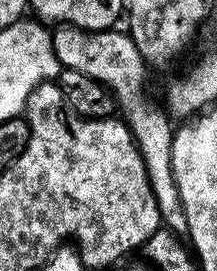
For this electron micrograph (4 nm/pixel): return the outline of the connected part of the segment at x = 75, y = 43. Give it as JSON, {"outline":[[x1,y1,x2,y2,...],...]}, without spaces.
{"outline":[[60,25,52,31,52,44,61,68,77,71,95,79,97,83,107,88,122,111,124,107,125,115,122,115,122,119,127,123,128,130,132,133,132,140,136,142,137,149,142,153,142,161,150,177,150,189,154,189,154,201,158,201,161,224,184,237,188,234,186,213,182,209,182,197,178,197,178,185,174,181,172,172,174,123,163,110,160,112,144,104,146,60,142,57,138,45,134,45,131,34,121,31,120,29,87,31,85,27]]}

